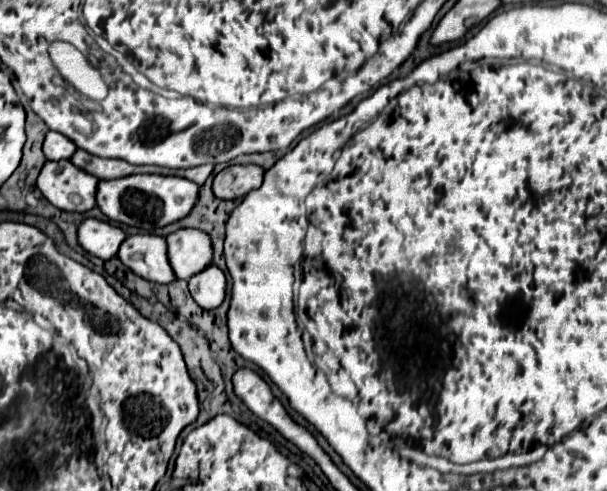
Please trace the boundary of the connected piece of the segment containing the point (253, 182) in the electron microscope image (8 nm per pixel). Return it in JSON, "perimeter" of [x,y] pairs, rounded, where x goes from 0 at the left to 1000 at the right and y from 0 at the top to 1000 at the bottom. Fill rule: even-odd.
{"perimeter":[[[386,334],[386,338],[376,338],[353,358],[349,391],[353,391],[353,399],[359,399],[366,407],[399,403],[412,387],[428,383],[432,358],[435,358],[435,346],[428,338],[418,338],[418,334],[392,338],[392,334]]]}

